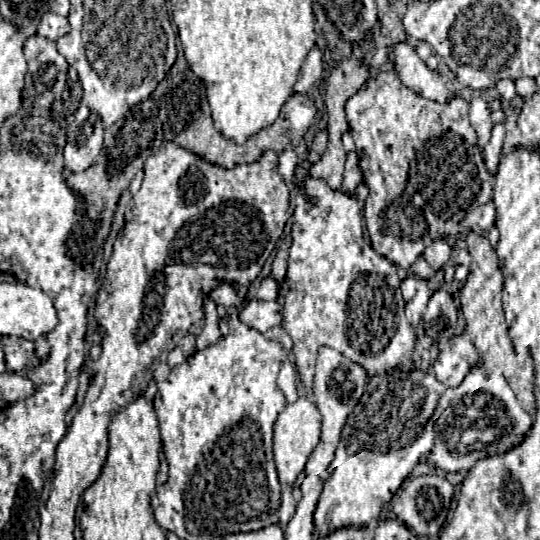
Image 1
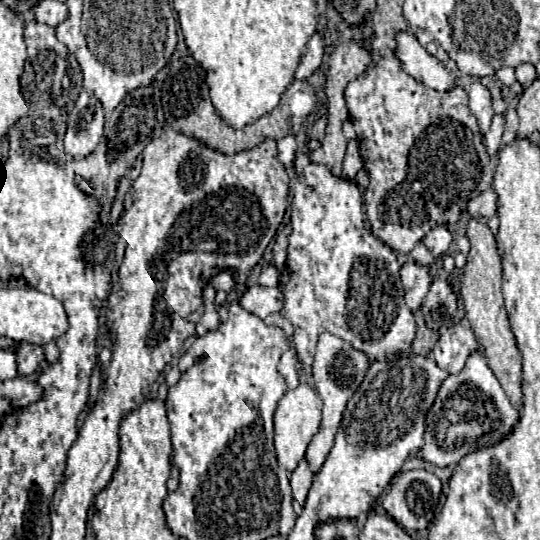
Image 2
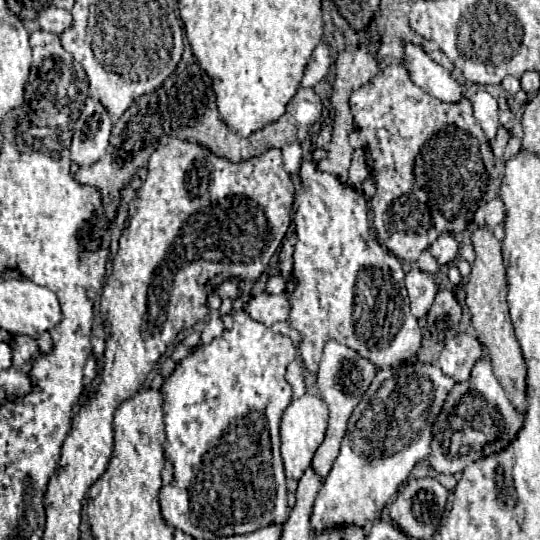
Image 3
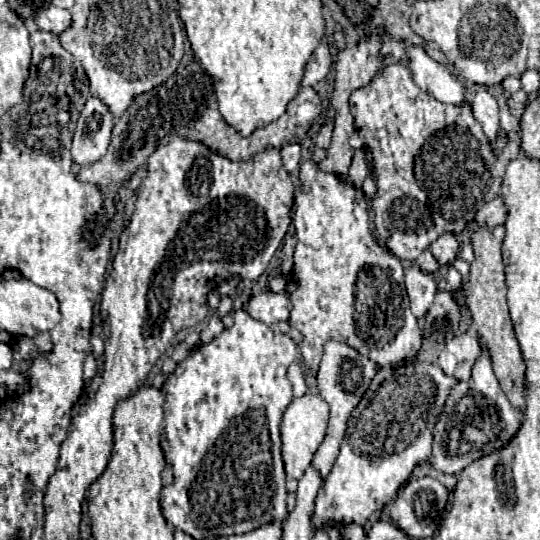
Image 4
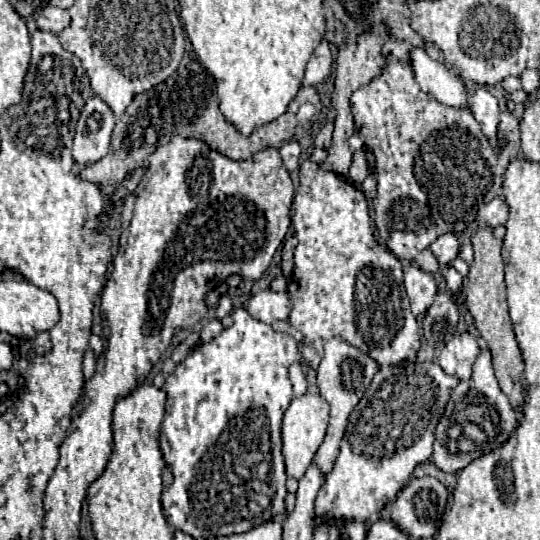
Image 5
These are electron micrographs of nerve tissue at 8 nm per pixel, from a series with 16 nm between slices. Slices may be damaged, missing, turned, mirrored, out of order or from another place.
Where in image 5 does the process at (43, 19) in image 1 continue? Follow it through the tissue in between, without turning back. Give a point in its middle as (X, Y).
(53, 19)

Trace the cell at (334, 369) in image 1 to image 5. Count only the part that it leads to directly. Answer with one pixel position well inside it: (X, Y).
(346, 374)

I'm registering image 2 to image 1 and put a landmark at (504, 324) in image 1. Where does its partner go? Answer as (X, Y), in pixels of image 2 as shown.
(504, 311)

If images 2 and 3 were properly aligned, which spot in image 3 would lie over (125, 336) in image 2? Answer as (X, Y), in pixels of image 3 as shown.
(119, 327)

